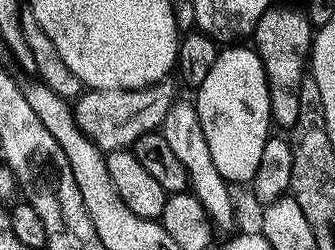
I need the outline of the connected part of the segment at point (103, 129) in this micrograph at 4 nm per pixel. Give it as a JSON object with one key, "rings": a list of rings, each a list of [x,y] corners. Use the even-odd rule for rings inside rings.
{"rings":[[[170,81],[128,92],[85,92],[75,104],[76,122],[85,136],[105,153],[131,148],[142,136],[157,132],[178,99]]]}

